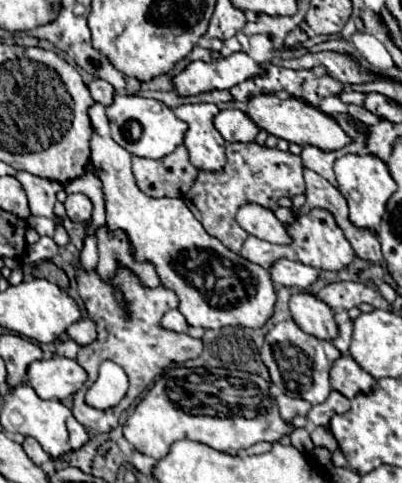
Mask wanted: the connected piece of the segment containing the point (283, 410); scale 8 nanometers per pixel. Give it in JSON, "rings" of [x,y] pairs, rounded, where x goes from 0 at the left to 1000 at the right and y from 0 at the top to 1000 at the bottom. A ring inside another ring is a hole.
{"rings":[[[694,818],[684,822],[689,839],[694,839],[694,855],[704,867],[729,867],[734,859],[764,859],[774,847],[774,834],[754,830],[754,826],[729,826],[714,818]]]}

